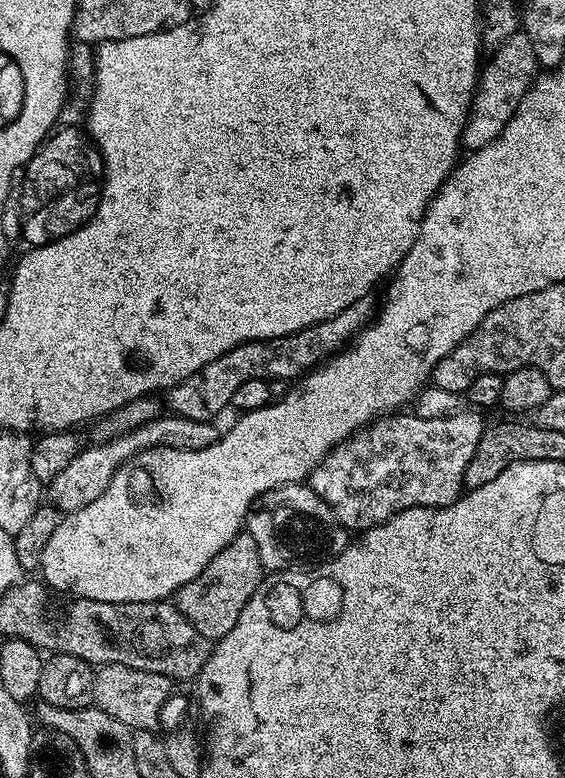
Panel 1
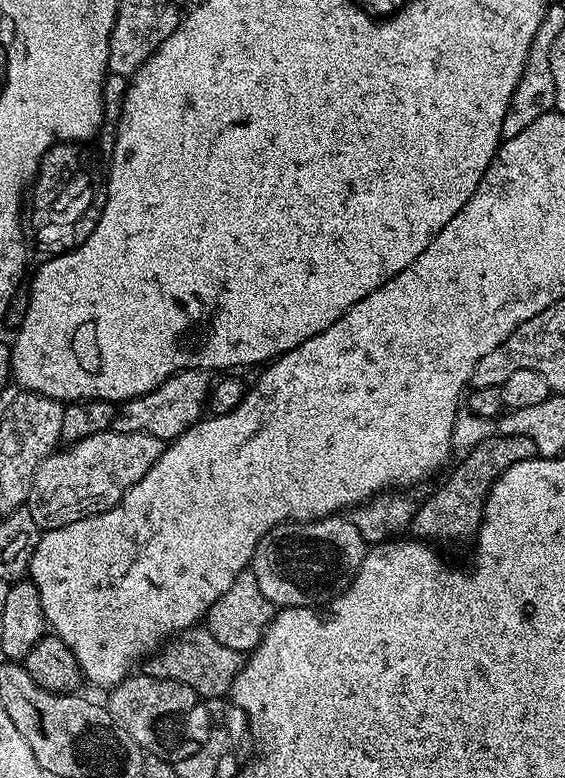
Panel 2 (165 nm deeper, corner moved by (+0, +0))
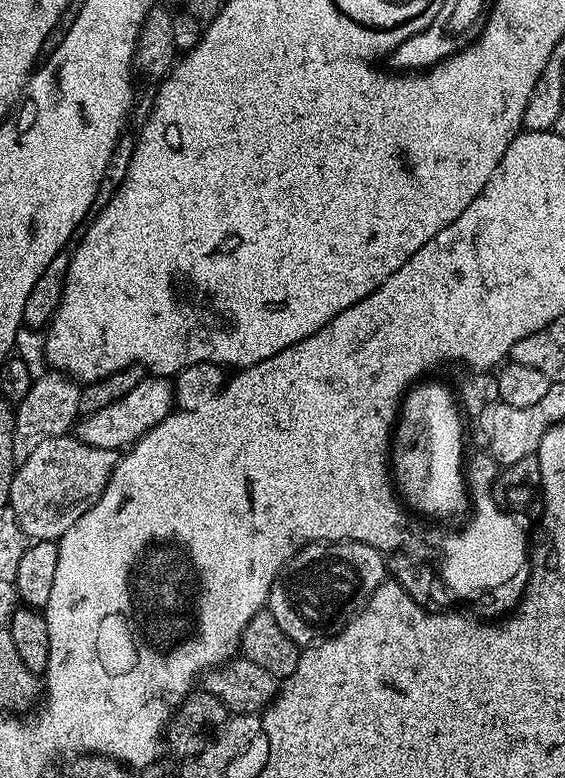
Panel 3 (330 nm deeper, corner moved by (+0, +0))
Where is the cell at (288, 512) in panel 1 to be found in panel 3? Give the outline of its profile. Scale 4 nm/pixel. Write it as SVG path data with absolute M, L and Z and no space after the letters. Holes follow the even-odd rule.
M353 540L306 544L288 559L274 578L267 611L295 644L311 646L336 635L363 612L369 598L386 579L386 556L374 546Z

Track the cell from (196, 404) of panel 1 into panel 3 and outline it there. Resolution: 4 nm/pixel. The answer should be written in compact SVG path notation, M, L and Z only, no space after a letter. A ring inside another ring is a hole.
M151 374L145 375L144 380L138 382L134 390L130 390L130 394L122 394L122 398L110 402L110 406L102 406L102 410L77 419L74 425L76 439L81 440L86 446L102 450L120 450L135 444L150 429L156 428L158 422L172 415L174 411L172 385L171 379Z

